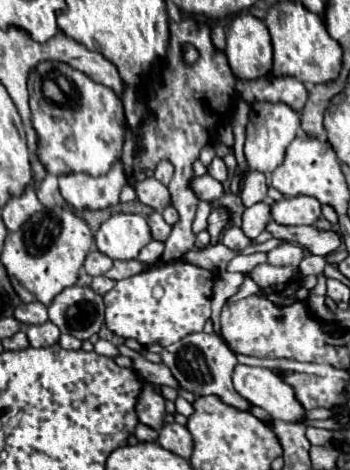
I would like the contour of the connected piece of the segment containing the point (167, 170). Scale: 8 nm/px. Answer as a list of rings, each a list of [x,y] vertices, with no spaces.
[[[161,161],[153,173],[155,173],[157,181],[161,181],[163,185],[169,185],[169,181],[173,177],[173,165],[169,161]]]

